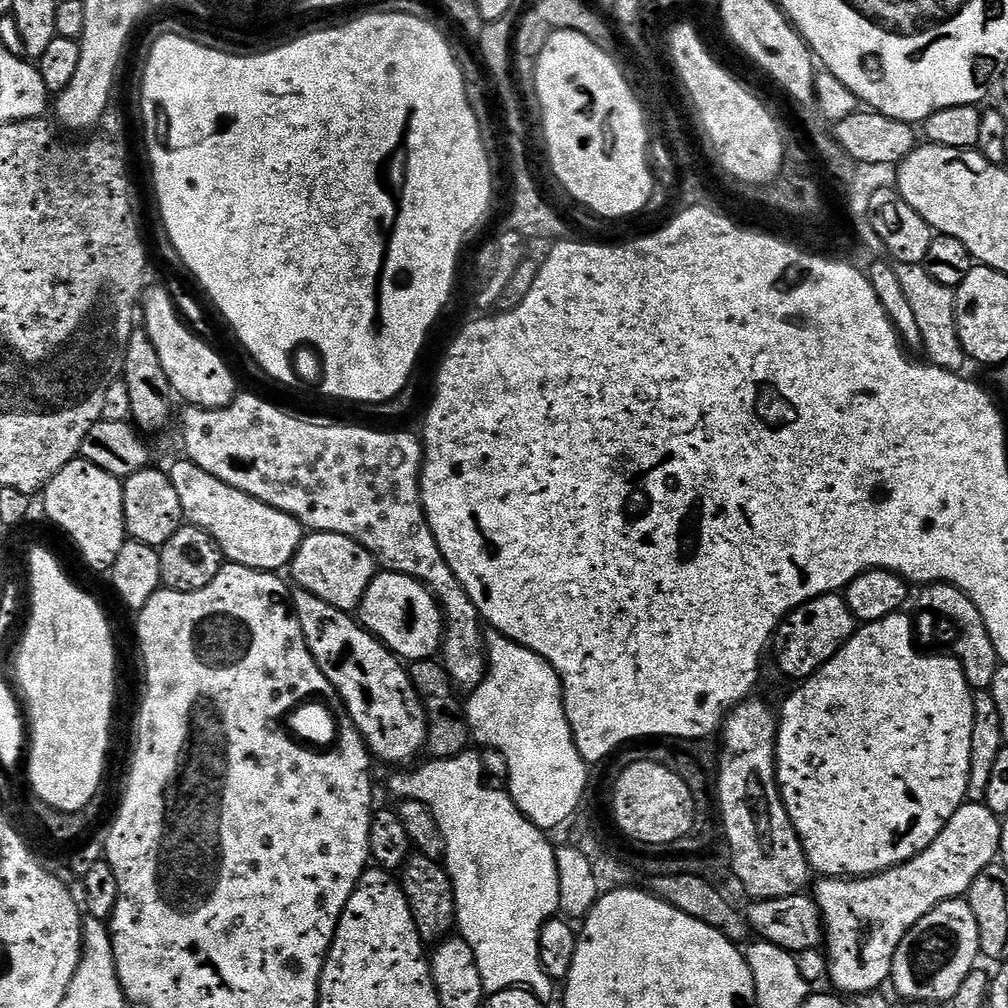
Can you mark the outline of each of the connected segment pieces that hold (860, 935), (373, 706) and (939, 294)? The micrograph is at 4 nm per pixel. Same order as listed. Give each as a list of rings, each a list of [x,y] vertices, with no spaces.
[[[965,802],[961,804],[958,811],[950,818],[950,822],[946,822],[944,829],[938,834],[938,838],[934,838],[934,842],[926,850],[922,850],[914,858],[910,858],[904,864],[899,864],[893,868],[888,868],[884,872],[878,872],[874,876],[865,876],[863,878],[820,878],[817,879],[816,892],[814,891],[814,899],[820,906],[820,915],[824,921],[826,929],[826,948],[828,944],[828,972],[832,975],[832,980],[841,988],[839,991],[856,992],[855,994],[863,994],[866,992],[874,992],[883,989],[889,983],[892,974],[892,959],[898,950],[898,946],[902,942],[902,938],[906,938],[906,934],[913,926],[920,921],[923,916],[930,914],[930,910],[938,907],[943,900],[955,900],[963,897],[969,886],[974,882],[974,878],[978,878],[978,874],[982,874],[982,870],[987,864],[993,863],[1000,856],[1000,829],[1002,827],[1001,817],[994,815],[988,809],[987,803],[984,802]]]
[[[297,591],[294,596],[294,611],[304,631],[310,654],[318,662],[322,674],[336,687],[354,726],[368,745],[368,751],[377,761],[389,760],[392,766],[404,766],[421,751],[425,751],[428,743],[428,713],[425,701],[416,687],[412,673],[405,661],[396,653],[391,652],[382,641],[376,639],[359,619],[353,618],[340,608],[322,602],[310,592]]]
[[[893,259],[889,261],[889,265],[922,336],[922,342],[928,356],[926,357],[927,361],[937,368],[947,370],[947,372],[961,373],[964,370],[964,364],[968,362],[968,357],[957,336],[958,328],[955,322],[956,310],[953,291],[934,279],[925,265],[898,262]]]

